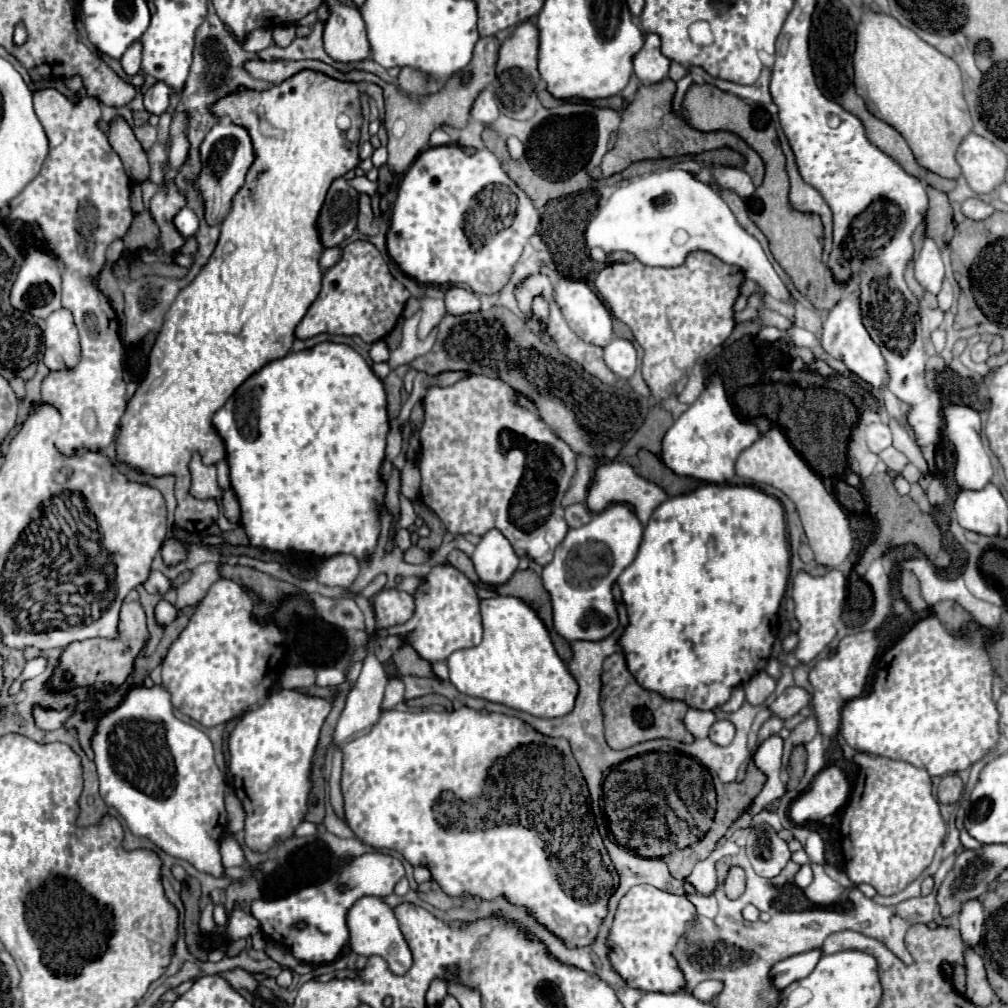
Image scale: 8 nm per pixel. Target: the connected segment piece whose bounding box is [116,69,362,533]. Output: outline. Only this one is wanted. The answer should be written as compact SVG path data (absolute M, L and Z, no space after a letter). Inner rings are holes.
M302 69L286 81L270 85L264 91L238 87L210 105L210 113L218 119L228 119L250 133L254 163L248 169L246 183L236 193L232 207L222 221L220 239L212 257L196 275L196 279L178 293L174 305L166 313L162 331L158 333L158 339L150 351L148 375L128 403L116 441L116 451L122 461L138 467L144 473L176 477L178 513L182 511L182 517L178 519L180 527L186 529L186 519L192 523L208 521L208 525L188 525L188 533L202 533L218 517L218 503L214 503L214 499L200 501L188 493L190 457L200 449L224 447L222 437L212 425L214 413L254 371L258 371L270 359L278 359L290 351L296 325L302 321L308 307L320 293L320 255L324 247L318 235L318 217L326 201L326 193L334 179L344 177L348 171L354 171L360 165L358 141L362 109L358 85L332 79L322 71ZM340 115L350 117L348 129L338 127L336 119ZM252 117L256 117L258 123L252 123Z

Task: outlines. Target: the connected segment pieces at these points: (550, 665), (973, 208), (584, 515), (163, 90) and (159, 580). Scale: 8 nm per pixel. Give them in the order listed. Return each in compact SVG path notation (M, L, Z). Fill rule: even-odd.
M492 597L480 601L480 611L484 619L484 639L478 647L454 651L448 657L450 667L450 683L464 695L488 699L494 703L508 705L518 711L526 711L534 717L562 717L572 711L574 699L578 693L578 685L574 683L566 663L554 651L550 635L536 615L524 601L514 597Z
M972 197L972 199L962 203L962 213L968 219L986 219L986 217L990 217L994 213L994 207L990 203L984 203L978 197Z
M584 503L566 507L566 523L568 523L568 527L582 527L582 525L586 525L590 521L592 521L592 513L588 511L588 507Z
M156 81L144 93L144 107L148 113L162 115L168 109L168 103L170 103L170 87L164 81Z
M150 571L148 579L144 583L144 589L148 593L166 593L170 589L170 581L160 571Z

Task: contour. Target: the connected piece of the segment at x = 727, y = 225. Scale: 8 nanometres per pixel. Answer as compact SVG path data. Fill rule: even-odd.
M668 169L668 171L660 171L660 173L642 175L642 177L628 181L626 185L618 187L612 193L612 197L608 199L608 203L604 205L604 209L600 209L594 215L594 219L590 221L590 225L586 229L586 245L602 247L606 253L630 251L636 255L638 261L642 261L650 267L676 267L676 265L682 265L682 261L686 259L686 255L690 251L696 251L696 249L708 251L712 255L716 255L718 259L722 259L724 263L740 267L744 277L756 281L772 297L776 297L780 301L790 301L788 289L776 275L776 271L774 271L772 263L768 261L768 257L764 255L760 243L738 225L734 213L724 203L724 199L718 195L718 191L714 191L710 185L700 183L694 175L680 171L680 169Z

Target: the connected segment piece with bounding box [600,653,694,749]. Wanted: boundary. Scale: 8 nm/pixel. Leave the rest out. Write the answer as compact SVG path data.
M614 653L604 661L602 669L602 713L604 713L604 727L606 727L606 741L612 749L628 749L636 743L650 741L650 739L676 739L682 743L694 741L694 737L684 727L682 719L688 711L686 703L666 701L654 691L642 689L636 679L628 673L624 655Z

